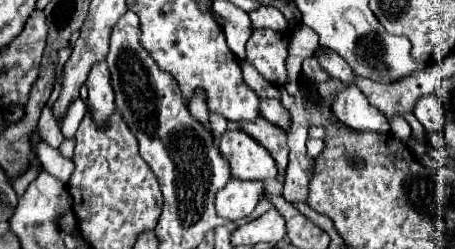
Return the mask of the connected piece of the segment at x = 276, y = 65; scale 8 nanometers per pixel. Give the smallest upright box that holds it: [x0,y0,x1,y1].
[246,29,290,86]

